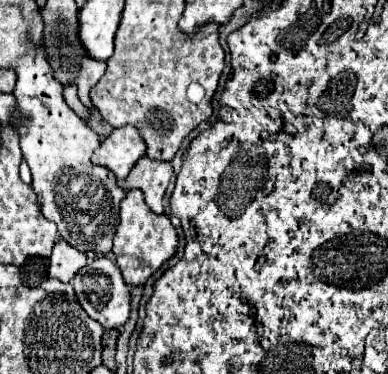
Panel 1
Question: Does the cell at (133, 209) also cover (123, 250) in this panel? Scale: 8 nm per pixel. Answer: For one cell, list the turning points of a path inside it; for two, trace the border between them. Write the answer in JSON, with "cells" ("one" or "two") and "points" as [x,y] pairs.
{"cells":"one","points":[[132,244]]}

